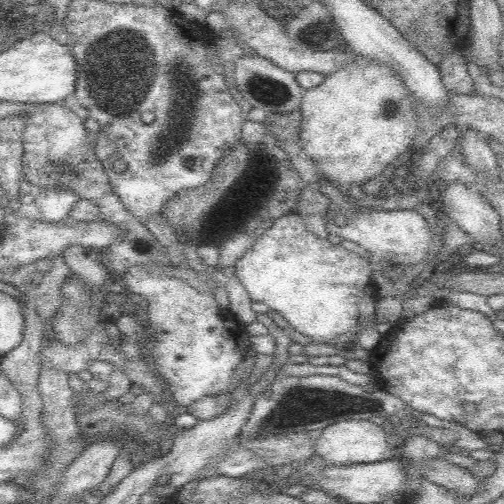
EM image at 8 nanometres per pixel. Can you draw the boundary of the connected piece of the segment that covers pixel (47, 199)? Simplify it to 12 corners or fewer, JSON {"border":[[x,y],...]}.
{"border":[[48,188],[36,198],[44,222],[62,222],[80,200],[66,188]]}

